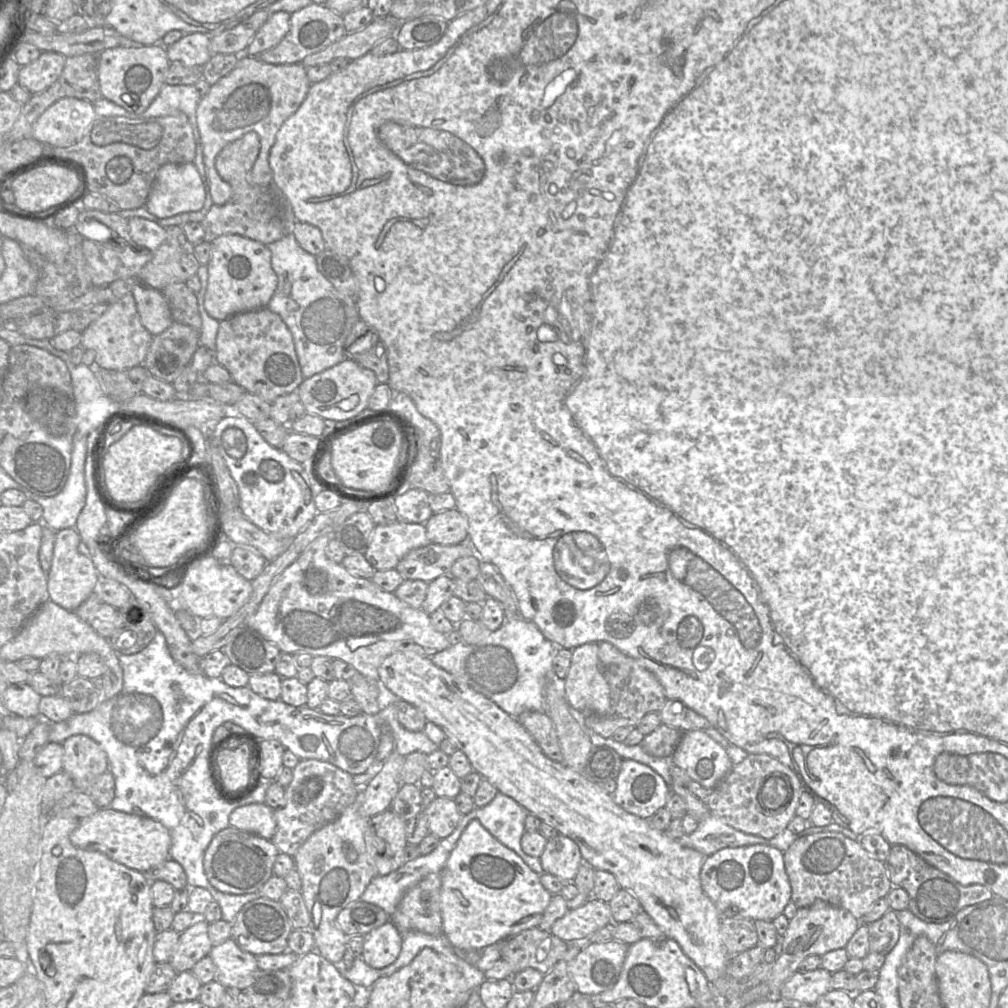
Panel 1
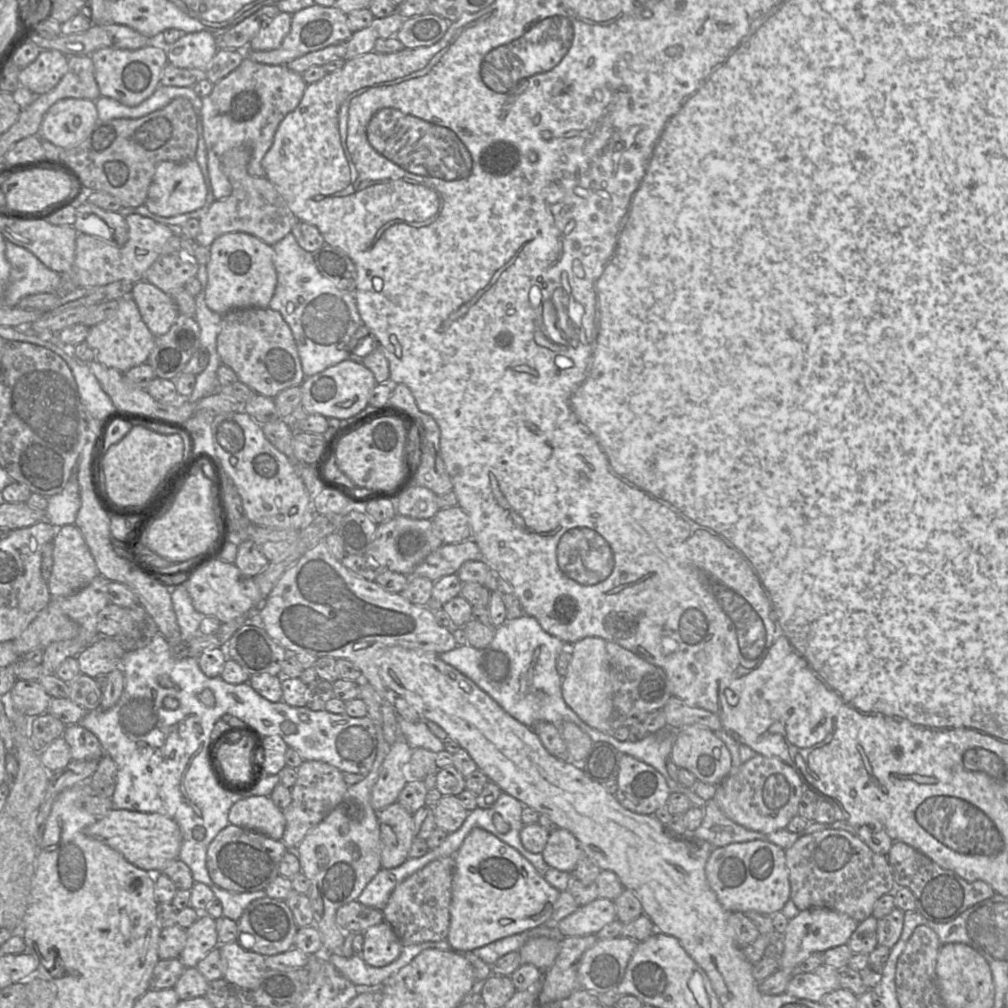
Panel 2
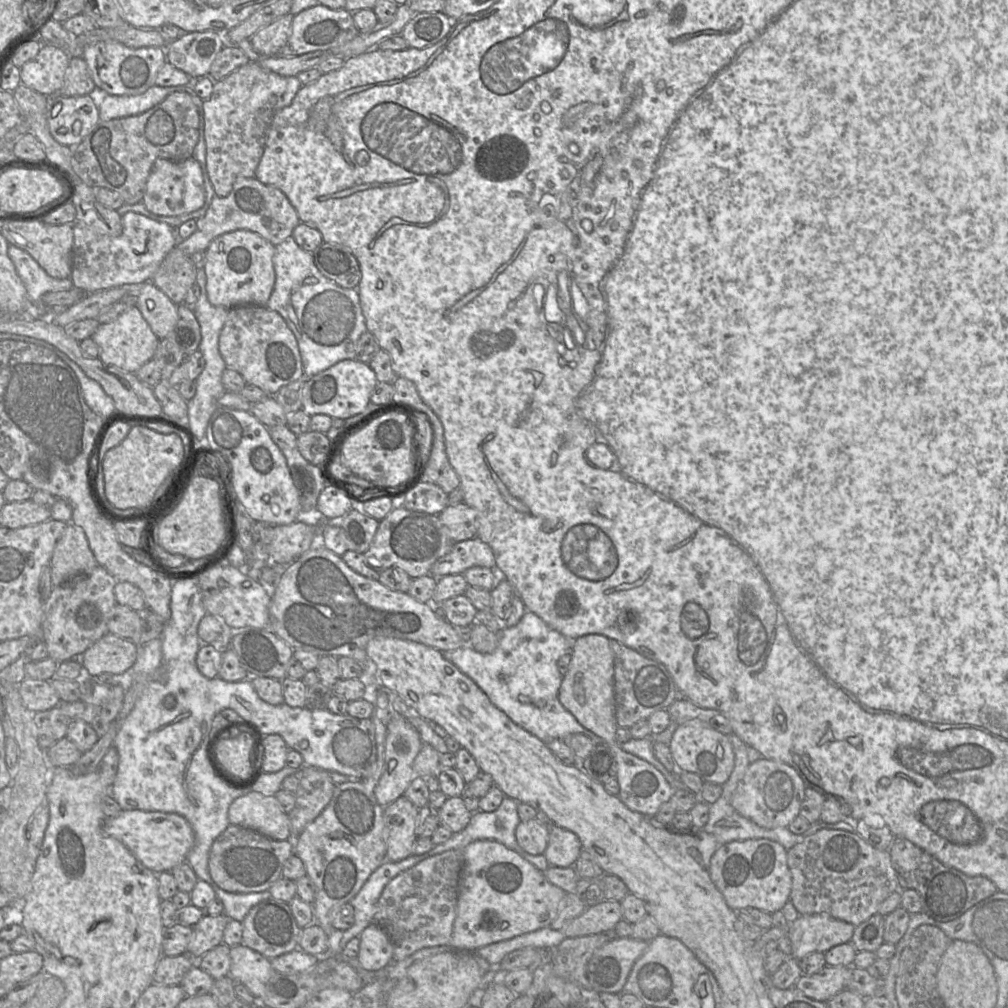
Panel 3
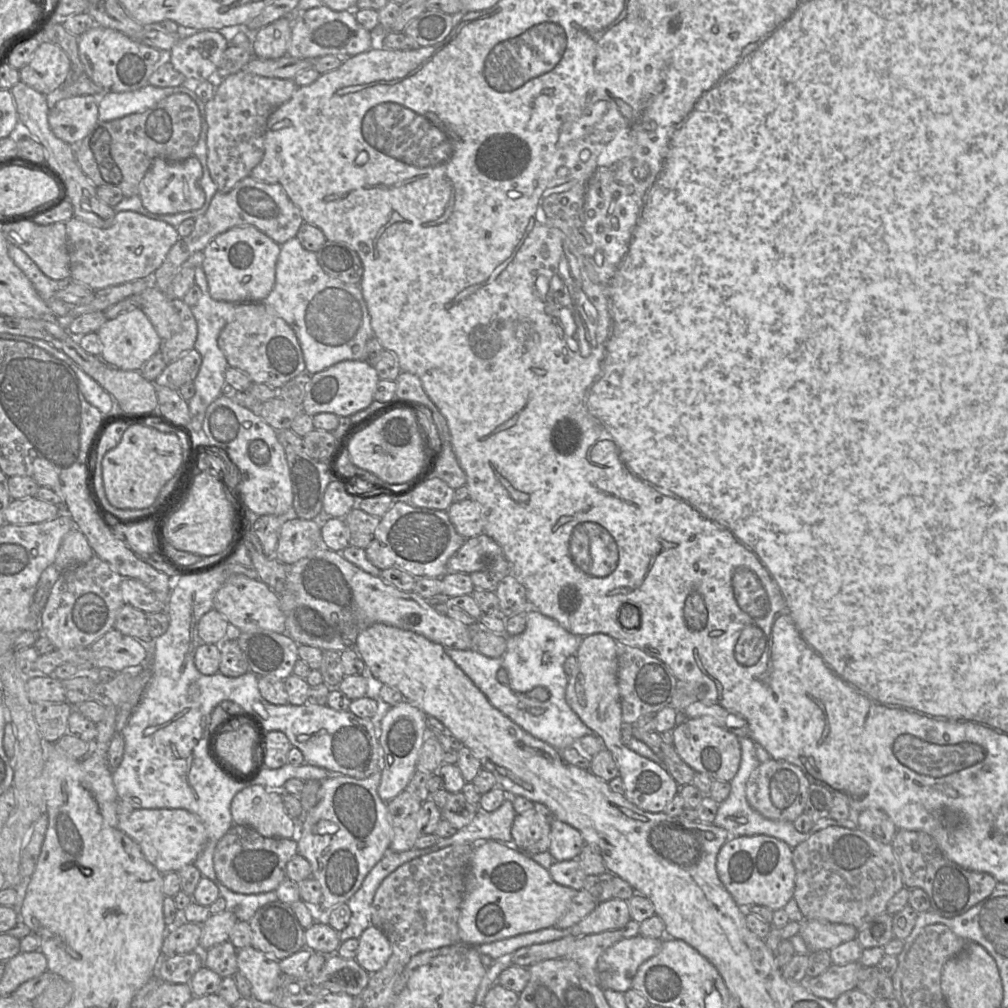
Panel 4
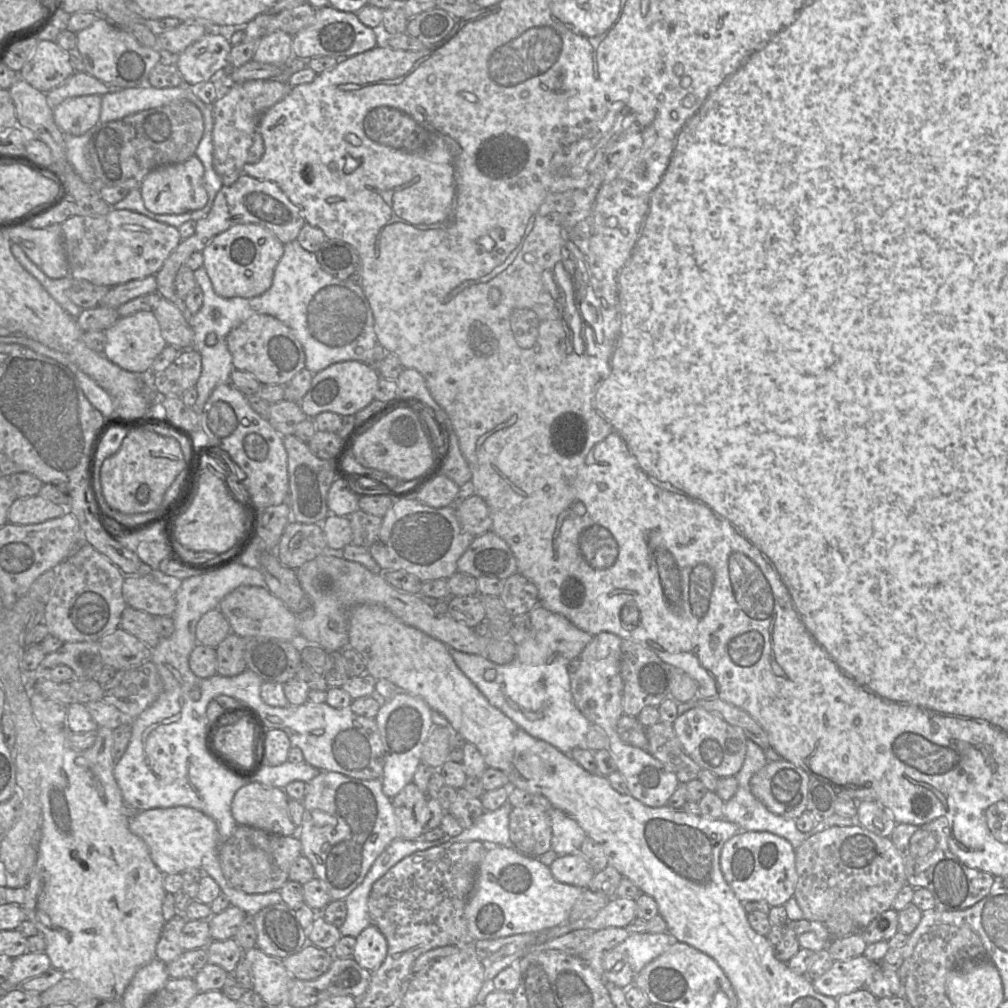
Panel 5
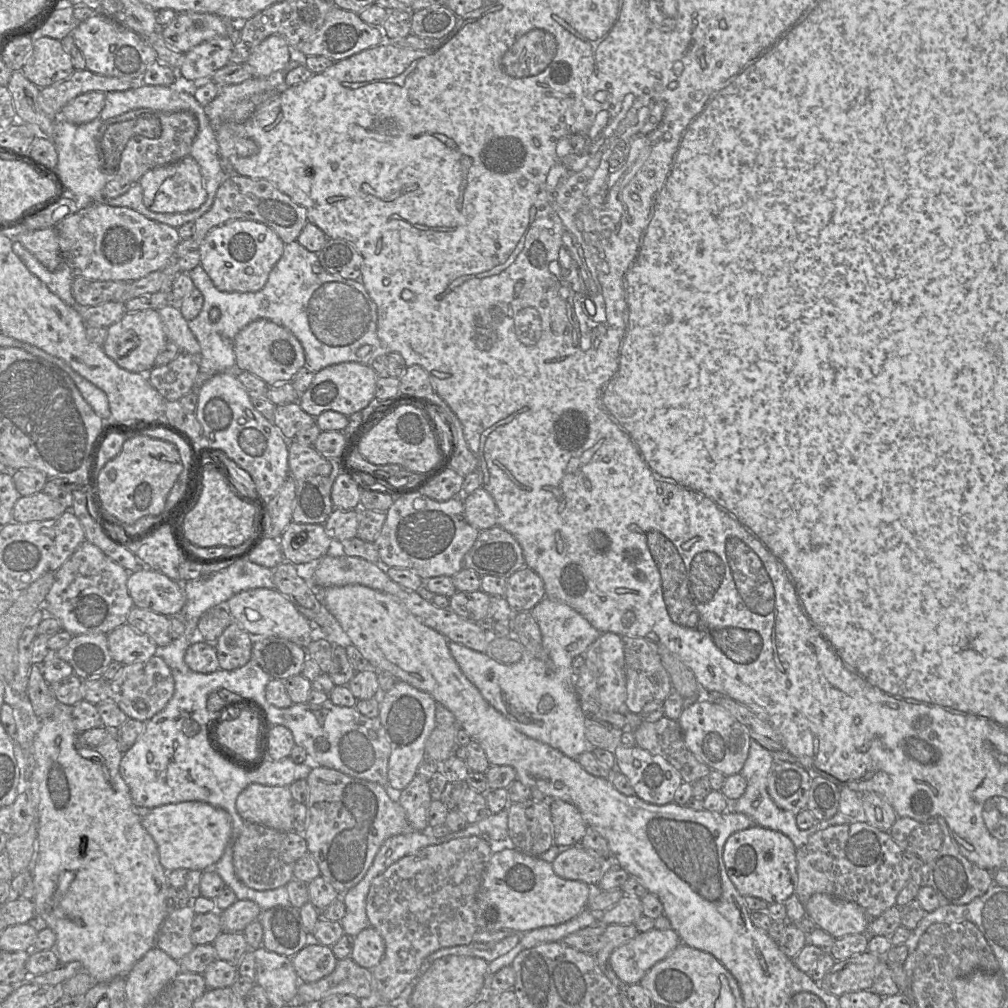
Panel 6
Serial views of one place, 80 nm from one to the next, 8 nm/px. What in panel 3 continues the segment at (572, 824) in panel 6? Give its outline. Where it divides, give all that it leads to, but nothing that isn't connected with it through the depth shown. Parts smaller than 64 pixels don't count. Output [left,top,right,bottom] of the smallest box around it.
[543,825,582,867]

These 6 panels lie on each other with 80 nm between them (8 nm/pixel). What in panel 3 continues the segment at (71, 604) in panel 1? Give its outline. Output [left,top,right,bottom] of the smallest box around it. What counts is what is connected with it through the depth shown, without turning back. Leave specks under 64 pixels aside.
[50,523,97,587]

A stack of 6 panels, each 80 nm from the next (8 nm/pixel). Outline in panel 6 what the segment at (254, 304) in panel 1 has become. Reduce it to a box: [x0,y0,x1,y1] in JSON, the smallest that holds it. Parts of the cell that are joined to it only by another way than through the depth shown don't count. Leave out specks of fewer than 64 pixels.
[198,220,284,292]

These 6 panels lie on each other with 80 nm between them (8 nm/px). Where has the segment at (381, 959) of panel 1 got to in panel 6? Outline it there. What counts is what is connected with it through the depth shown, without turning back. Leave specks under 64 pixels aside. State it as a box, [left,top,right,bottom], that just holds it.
[349,926,384,970]

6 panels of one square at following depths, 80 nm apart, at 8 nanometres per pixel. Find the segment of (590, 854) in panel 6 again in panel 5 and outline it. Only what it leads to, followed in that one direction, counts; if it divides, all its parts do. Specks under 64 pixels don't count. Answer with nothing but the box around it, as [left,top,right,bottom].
[550,852,596,889]

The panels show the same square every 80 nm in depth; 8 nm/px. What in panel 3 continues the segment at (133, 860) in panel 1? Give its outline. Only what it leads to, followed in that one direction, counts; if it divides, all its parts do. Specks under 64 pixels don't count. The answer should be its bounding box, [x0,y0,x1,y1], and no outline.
[104,810,194,874]

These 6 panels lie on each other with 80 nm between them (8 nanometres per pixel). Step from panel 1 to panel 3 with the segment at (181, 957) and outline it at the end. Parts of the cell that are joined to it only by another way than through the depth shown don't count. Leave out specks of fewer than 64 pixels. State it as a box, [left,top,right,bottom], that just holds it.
[185,914,233,961]

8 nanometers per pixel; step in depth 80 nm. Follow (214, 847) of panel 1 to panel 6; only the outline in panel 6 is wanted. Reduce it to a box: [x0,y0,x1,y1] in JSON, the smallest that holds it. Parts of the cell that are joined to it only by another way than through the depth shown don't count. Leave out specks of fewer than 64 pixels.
[233,823,308,890]

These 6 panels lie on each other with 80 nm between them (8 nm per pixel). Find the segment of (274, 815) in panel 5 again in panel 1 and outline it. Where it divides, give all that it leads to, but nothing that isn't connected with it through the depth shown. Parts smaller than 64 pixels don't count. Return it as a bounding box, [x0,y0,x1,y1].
[229,803,276,839]

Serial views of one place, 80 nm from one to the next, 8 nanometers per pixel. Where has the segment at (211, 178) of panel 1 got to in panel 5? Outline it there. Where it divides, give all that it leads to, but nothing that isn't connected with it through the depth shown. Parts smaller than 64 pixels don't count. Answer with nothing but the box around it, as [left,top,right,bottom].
[211,79,292,186]

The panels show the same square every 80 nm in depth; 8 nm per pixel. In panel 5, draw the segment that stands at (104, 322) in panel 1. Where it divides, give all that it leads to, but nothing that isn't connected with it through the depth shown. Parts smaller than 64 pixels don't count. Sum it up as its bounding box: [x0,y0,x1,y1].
[102,311,167,376]

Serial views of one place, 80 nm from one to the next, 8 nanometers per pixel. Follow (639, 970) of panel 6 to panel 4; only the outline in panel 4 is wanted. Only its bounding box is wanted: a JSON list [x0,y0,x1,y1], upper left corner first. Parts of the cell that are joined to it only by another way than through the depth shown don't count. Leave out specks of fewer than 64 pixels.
[597,935,662,993]

